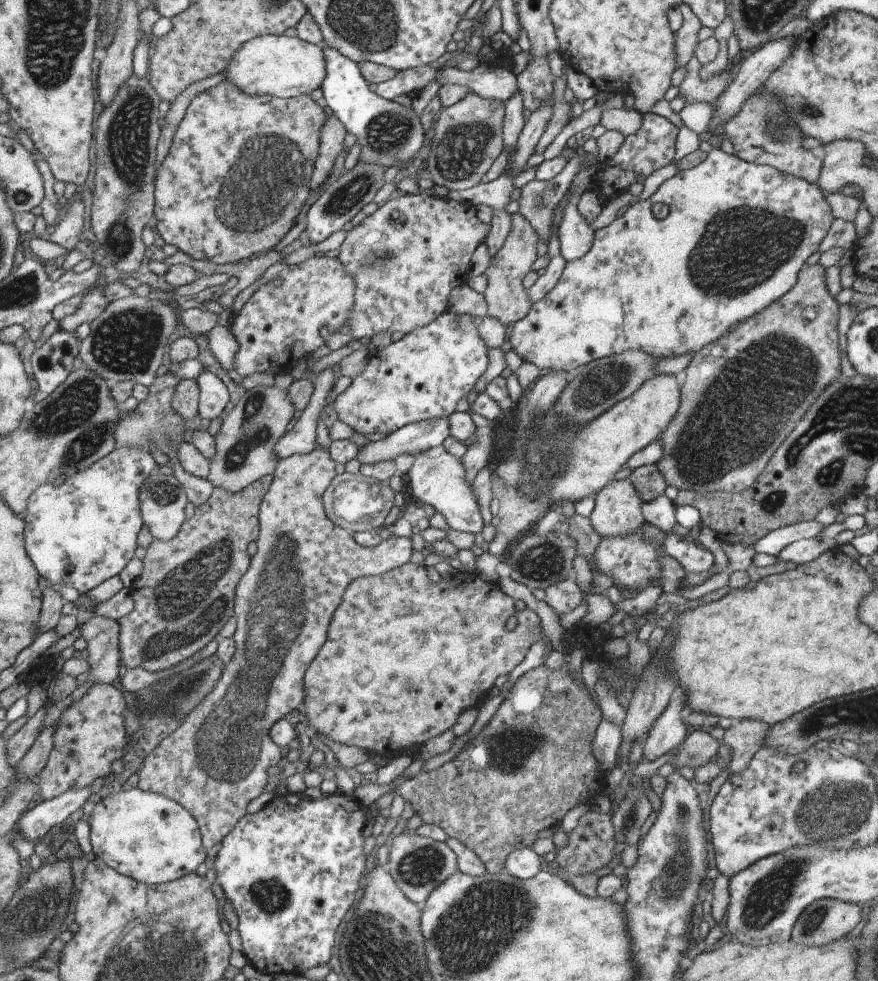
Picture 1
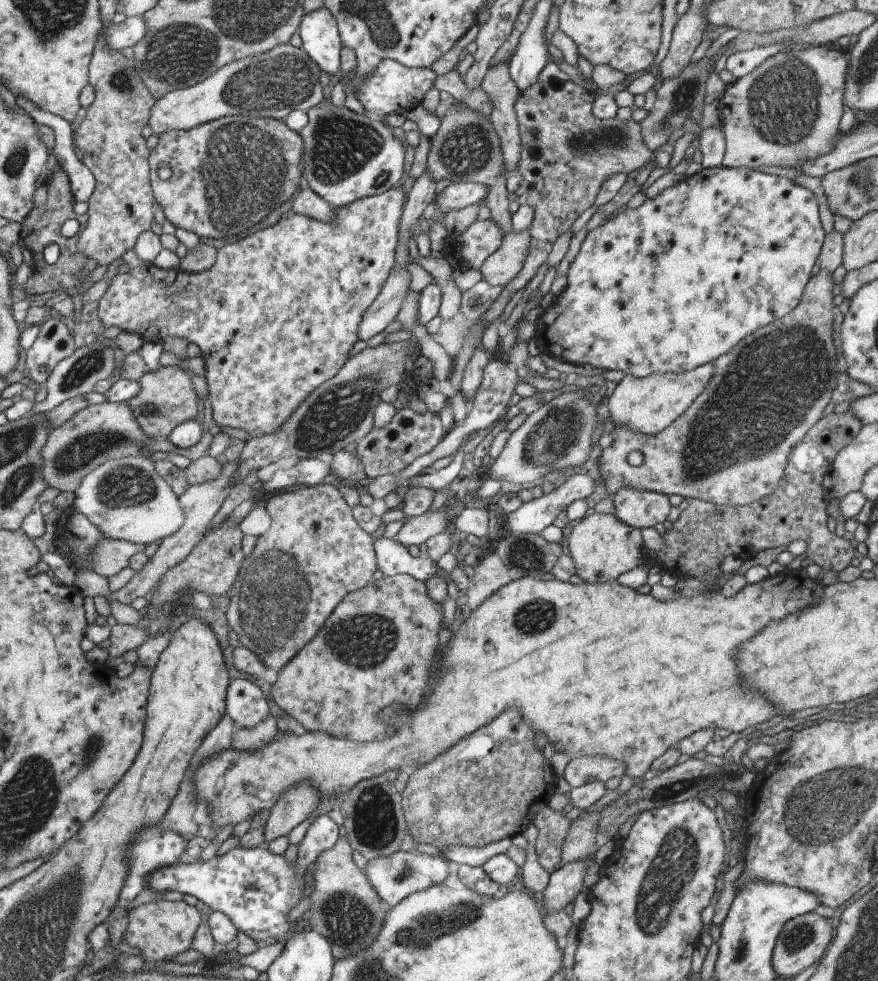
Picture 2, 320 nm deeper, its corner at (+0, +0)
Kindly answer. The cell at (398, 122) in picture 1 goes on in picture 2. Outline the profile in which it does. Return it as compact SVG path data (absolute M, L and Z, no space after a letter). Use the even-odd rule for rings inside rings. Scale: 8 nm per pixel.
M321 4L315 10L304 12L297 27L302 49L326 74L340 69L342 42L332 14Z

